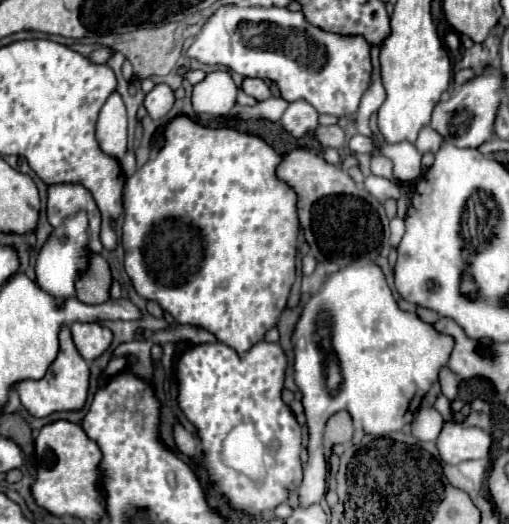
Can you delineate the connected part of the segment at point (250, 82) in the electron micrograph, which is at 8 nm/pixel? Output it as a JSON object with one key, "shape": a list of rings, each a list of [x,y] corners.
{"shape":[[[245,78],[245,80],[243,80],[243,92],[249,94],[249,96],[253,96],[253,98],[259,100],[259,102],[271,98],[269,86],[267,86],[263,80],[259,80],[259,78]]]}

